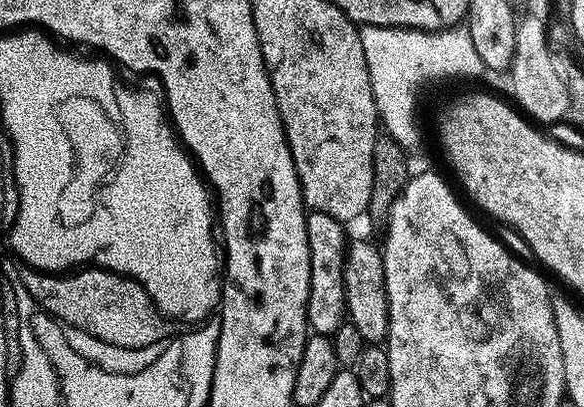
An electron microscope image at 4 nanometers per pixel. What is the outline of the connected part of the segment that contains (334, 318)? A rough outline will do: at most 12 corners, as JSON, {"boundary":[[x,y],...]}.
{"boundary":[[306,215],[309,328],[332,335],[347,316],[343,222]]}

